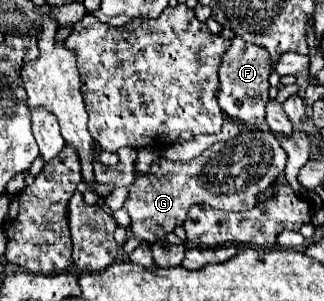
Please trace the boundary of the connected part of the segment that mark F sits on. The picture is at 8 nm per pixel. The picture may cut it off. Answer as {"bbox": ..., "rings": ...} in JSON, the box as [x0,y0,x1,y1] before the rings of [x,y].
{"bbox":[218,37,272,131],"rings":[[[234,37],[230,49],[224,53],[224,61],[220,67],[218,103],[220,103],[222,111],[228,117],[256,123],[262,127],[262,131],[268,131],[268,125],[264,121],[264,107],[268,103],[270,71],[272,71],[272,61],[270,61],[266,49],[260,49],[258,45],[252,45],[252,43],[242,41],[240,37]]]}

